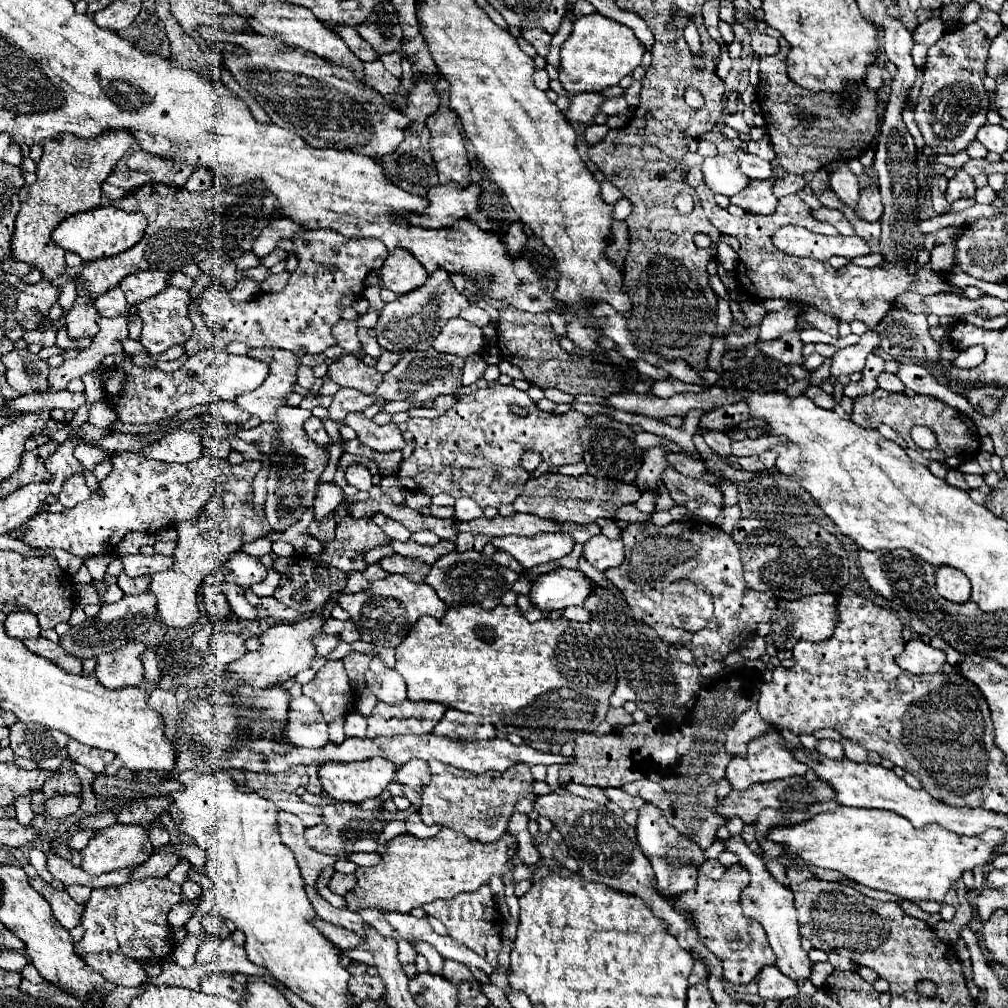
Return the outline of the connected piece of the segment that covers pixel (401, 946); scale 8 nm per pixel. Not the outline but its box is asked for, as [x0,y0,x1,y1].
[392,933,418,965]

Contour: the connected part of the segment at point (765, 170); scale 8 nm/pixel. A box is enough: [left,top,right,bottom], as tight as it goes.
[736,149,772,179]

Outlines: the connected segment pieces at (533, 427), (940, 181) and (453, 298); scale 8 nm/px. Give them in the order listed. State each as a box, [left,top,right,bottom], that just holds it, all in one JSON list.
[[398,381,590,507],[928,175,950,213],[374,269,470,353]]

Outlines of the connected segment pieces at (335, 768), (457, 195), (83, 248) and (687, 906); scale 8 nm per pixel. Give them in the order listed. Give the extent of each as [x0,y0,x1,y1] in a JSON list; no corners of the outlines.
[[318,757,396,803],[406,183,480,227],[52,205,146,261],[664,863,776,983]]

